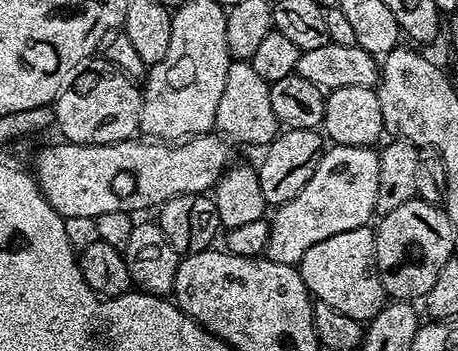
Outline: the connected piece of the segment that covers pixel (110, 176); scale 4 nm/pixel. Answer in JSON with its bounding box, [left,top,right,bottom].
[32,134,231,222]

